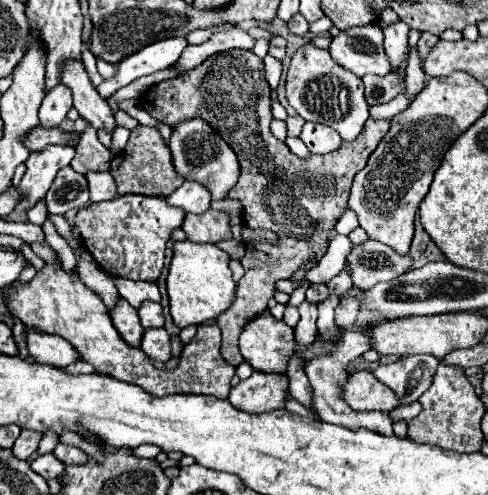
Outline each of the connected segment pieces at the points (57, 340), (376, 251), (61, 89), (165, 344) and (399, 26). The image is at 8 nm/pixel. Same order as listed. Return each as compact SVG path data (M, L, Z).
M28 328L26 332L28 352L40 364L50 364L64 368L78 360L78 352L60 336L52 336L46 332L38 332L36 328Z
M366 240L352 246L350 254L346 256L346 268L354 286L366 290L406 272L410 268L410 256L400 256L376 240Z
M58 84L52 90L48 90L42 106L40 106L40 126L42 128L54 128L58 126L68 110L72 108L72 94L66 86Z
M150 328L142 336L140 346L152 360L168 362L170 360L170 338L164 328Z
M396 20L394 24L384 28L384 50L386 50L394 70L398 70L402 56L408 50L408 32L410 32L410 26L404 24L402 20Z

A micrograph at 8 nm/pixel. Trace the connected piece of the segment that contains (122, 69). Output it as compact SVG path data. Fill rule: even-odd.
M166 38L166 40L154 42L138 52L134 52L132 56L124 58L122 62L116 64L118 74L114 78L104 80L98 86L100 96L110 98L118 88L130 84L132 80L172 66L180 58L180 54L186 46L188 46L186 38Z

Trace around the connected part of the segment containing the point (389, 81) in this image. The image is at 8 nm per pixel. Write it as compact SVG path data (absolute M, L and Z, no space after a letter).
M404 56L404 62L398 72L386 74L386 76L364 76L364 88L366 88L366 102L370 106L374 104L384 104L394 100L402 92L402 84L406 78L406 66L408 66L408 56Z

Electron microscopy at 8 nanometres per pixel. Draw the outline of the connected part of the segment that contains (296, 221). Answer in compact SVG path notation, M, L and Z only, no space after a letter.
M252 50L214 54L188 74L168 80L168 86L152 86L142 96L140 106L170 128L192 118L206 120L238 156L240 180L228 196L242 202L246 226L270 228L280 236L280 246L246 244L246 254L240 260L245 274L236 286L236 298L216 320L222 330L222 356L232 366L238 366L244 360L238 347L242 324L266 310L278 280L289 279L296 268L326 252L328 234L346 208L350 184L386 136L390 122L368 120L354 142L342 142L338 150L326 156L312 154L306 160L298 158L270 132L270 86L264 76L264 62Z

